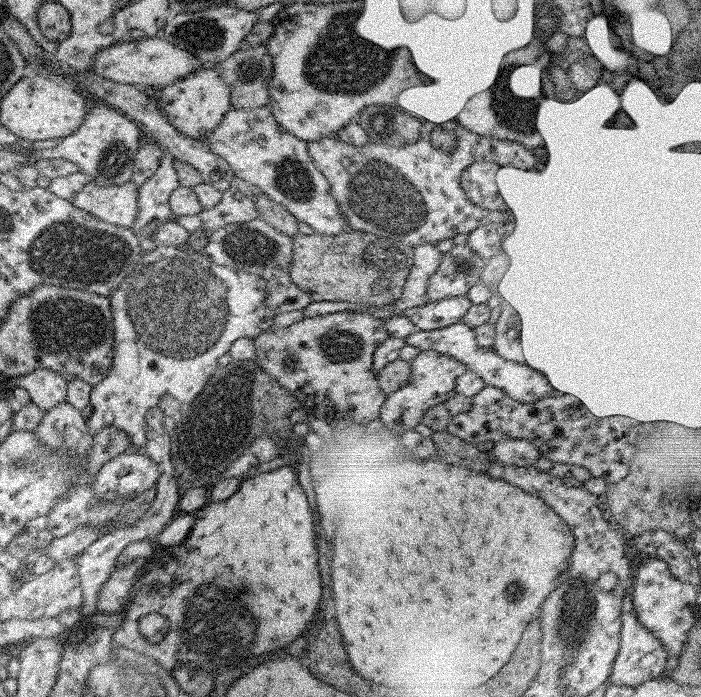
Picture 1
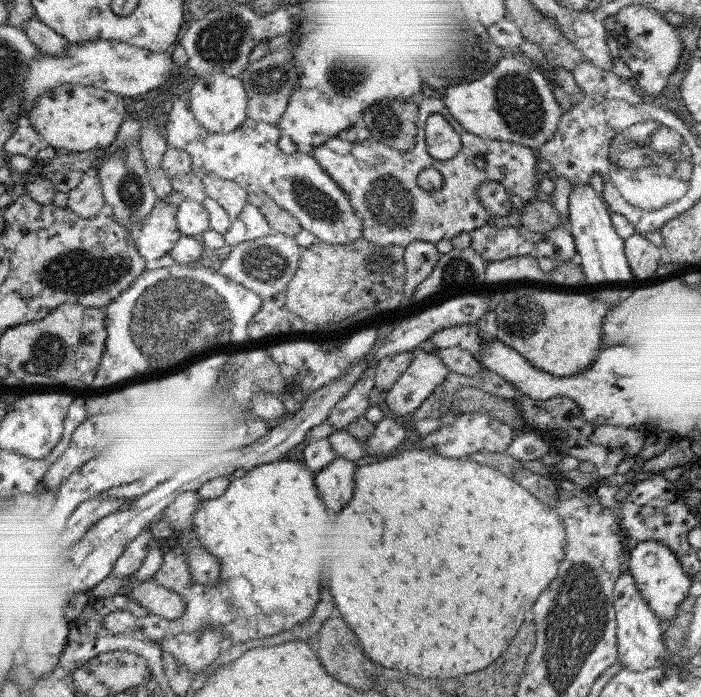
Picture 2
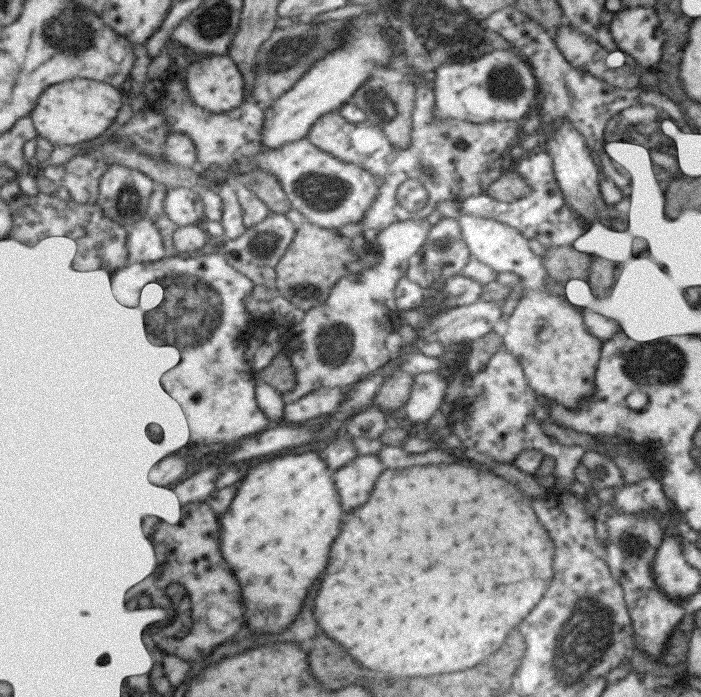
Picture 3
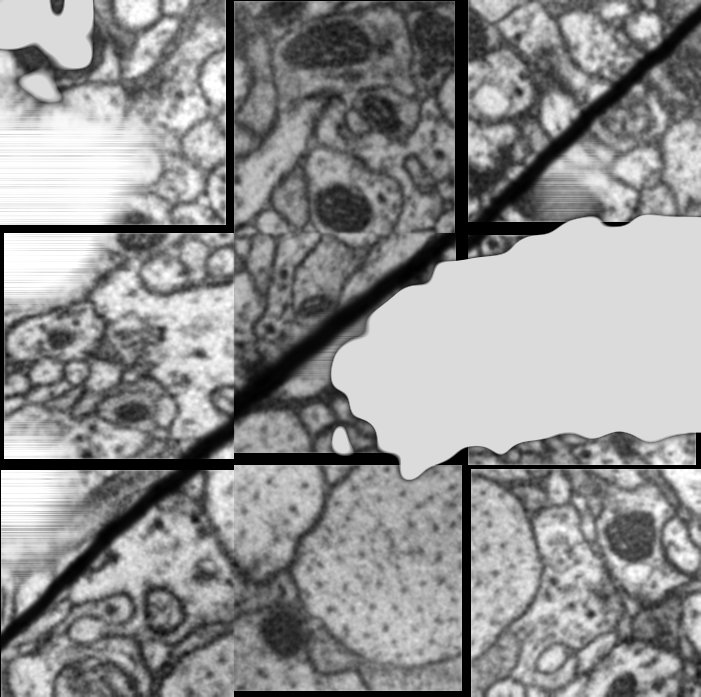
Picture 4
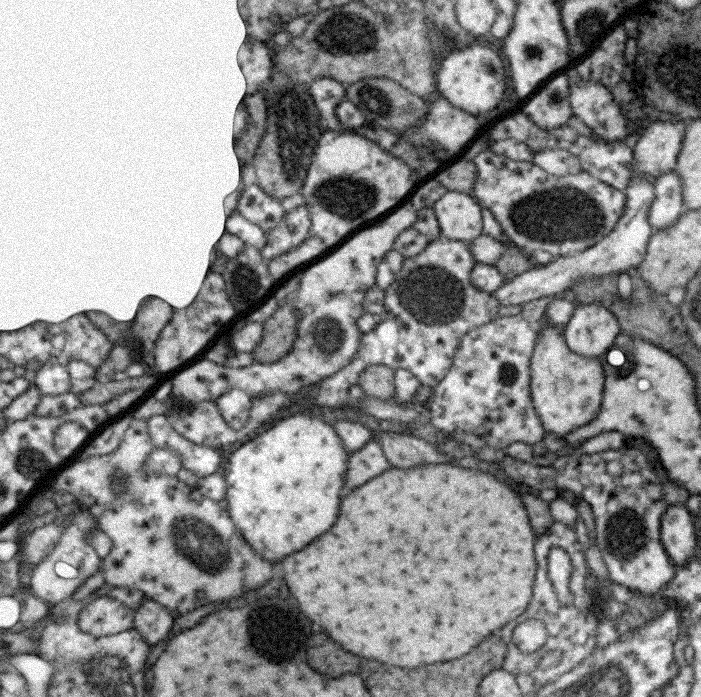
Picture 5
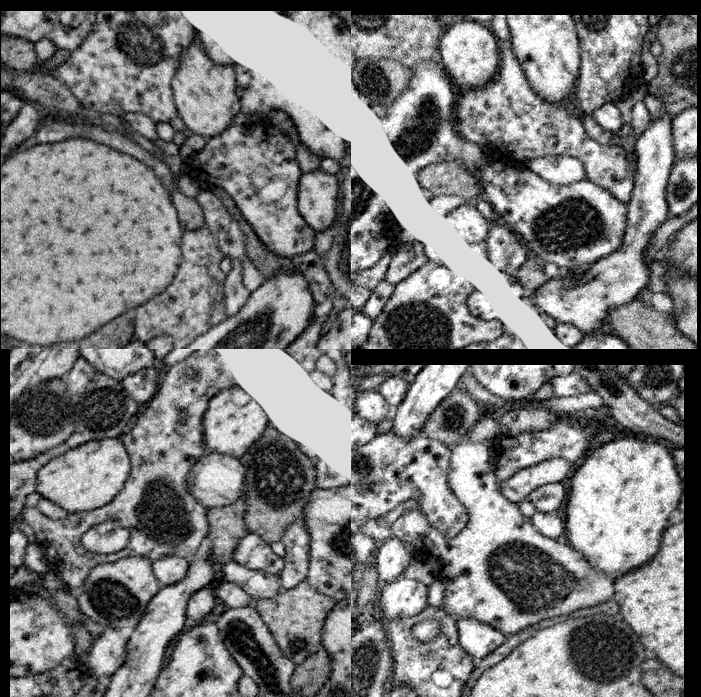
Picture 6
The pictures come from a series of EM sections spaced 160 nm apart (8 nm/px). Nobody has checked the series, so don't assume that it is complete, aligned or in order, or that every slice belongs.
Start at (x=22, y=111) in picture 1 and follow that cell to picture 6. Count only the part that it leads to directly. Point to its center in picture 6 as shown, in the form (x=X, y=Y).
(x=89, y=477)

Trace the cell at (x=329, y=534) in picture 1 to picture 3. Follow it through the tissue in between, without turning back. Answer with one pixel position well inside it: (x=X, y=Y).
(x=355, y=483)

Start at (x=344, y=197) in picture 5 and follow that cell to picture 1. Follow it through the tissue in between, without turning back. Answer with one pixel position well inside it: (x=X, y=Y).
(x=264, y=154)

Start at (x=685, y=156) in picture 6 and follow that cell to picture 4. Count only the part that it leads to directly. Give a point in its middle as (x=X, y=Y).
(x=641, y=169)

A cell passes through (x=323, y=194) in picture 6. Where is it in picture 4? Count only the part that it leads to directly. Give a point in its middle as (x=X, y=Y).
(x=682, y=552)

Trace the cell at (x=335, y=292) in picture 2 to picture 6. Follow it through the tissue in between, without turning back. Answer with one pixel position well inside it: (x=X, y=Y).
(x=296, y=615)

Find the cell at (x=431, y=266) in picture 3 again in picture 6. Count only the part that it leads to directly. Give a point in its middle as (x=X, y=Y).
(x=410, y=257)

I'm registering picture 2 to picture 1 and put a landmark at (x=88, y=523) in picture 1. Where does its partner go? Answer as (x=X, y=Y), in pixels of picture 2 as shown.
(x=76, y=499)

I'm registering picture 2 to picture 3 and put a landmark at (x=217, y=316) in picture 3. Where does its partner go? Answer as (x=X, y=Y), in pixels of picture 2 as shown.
(x=215, y=334)

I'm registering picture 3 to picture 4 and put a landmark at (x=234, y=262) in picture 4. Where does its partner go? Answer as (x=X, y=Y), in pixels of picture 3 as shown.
(x=211, y=247)

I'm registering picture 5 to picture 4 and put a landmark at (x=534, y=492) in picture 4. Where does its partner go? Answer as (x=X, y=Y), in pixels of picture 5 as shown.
(x=535, y=490)

